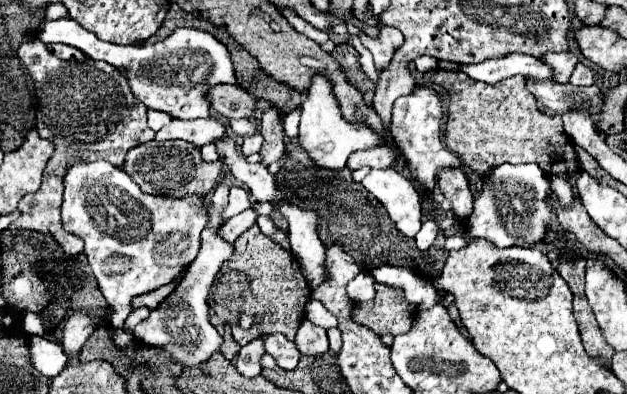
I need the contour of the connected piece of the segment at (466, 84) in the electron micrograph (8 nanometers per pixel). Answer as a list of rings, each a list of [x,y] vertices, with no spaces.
[[[432,70],[426,74],[432,84],[440,84],[450,94],[446,146],[462,158],[478,176],[490,168],[510,162],[536,162],[548,174],[562,174],[574,184],[578,162],[574,144],[562,130],[562,118],[542,114],[536,98],[526,88],[524,76],[514,76],[498,84],[476,82],[464,72]]]

